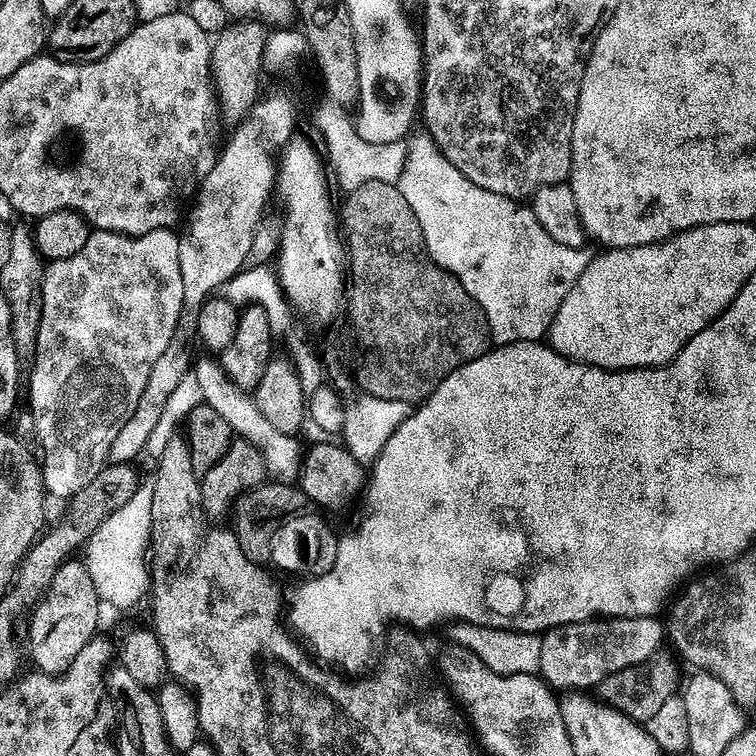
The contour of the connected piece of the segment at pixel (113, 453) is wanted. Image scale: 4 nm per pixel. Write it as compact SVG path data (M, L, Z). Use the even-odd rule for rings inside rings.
M184 296L184 305L178 314L178 326L174 326L174 335L170 337L170 343L167 344L166 350L162 350L162 355L154 361L154 366L150 366L150 378L146 378L146 386L138 398L138 406L134 406L134 414L126 418L122 430L118 430L114 442L110 442L108 464L127 464L135 461L135 456L149 447L148 440L152 437L155 426L158 425L166 400L177 389L178 384L186 380L193 367L192 342L194 344L197 339L196 323L200 306L197 300L192 300L192 296Z

